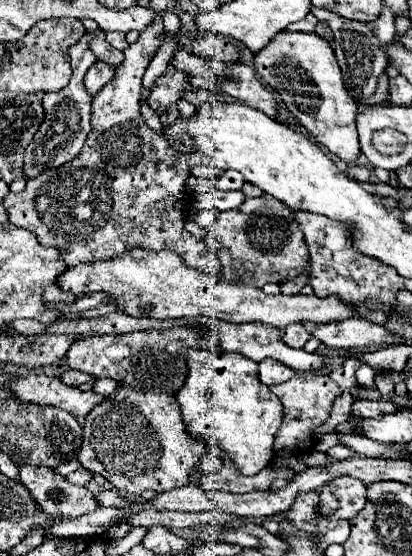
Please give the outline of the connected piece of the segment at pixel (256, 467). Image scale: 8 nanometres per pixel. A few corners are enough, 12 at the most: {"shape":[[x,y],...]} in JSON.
{"shape":[[186,350],[190,438],[244,476],[274,456],[282,404],[258,364]]}

